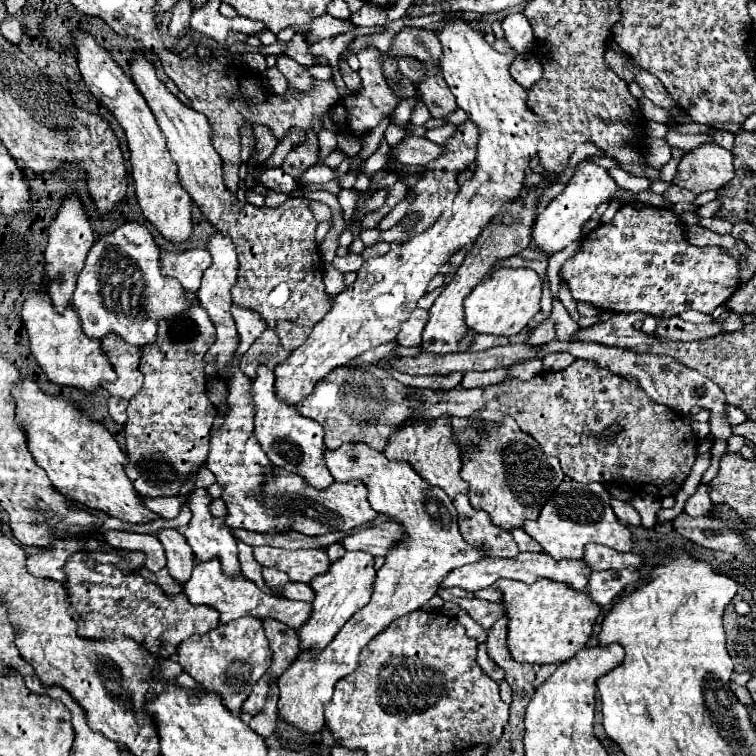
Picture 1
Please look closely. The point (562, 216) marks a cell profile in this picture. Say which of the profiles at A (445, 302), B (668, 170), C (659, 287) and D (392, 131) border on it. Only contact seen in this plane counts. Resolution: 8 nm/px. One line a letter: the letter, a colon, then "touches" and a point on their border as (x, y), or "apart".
A: touches (532, 227)
B: apart
C: touches (627, 202)
D: apart

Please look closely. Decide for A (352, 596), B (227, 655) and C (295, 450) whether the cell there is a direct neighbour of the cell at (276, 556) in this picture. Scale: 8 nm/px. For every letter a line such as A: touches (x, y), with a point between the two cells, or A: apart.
A: touches (321, 574)
B: apart
C: apart

